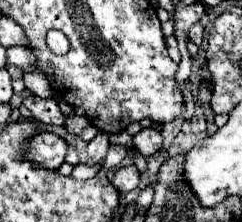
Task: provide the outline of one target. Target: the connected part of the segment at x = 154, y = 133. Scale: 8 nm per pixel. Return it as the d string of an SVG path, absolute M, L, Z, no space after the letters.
M143 127L137 135L133 135L133 147L145 157L155 155L161 147L161 141L161 133L153 127Z

